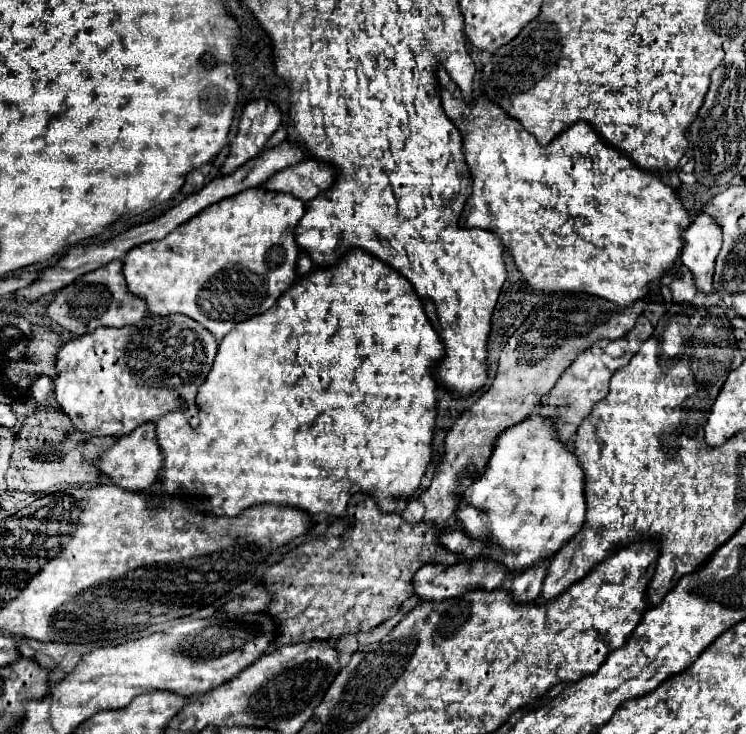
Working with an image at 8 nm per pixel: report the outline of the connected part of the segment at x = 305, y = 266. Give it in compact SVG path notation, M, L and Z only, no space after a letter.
M302 252L297 262L296 270L300 277L308 275L313 270L313 262L307 253Z

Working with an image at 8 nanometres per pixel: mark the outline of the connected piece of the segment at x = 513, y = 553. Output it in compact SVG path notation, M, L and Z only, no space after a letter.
M537 413L523 423L507 429L499 435L493 455L485 467L485 473L463 493L461 505L457 509L457 523L465 535L471 539L487 537L499 549L509 555L507 573L519 575L539 561L549 561L585 523L585 475L577 463L577 457L569 451L569 445L557 439L557 431L549 419Z

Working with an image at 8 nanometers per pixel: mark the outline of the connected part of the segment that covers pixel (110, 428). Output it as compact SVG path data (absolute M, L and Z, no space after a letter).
M133 325L121 329L99 327L61 345L55 363L55 399L77 431L121 437L143 423L155 423L173 409L177 411L177 391L169 391L169 387L149 387L149 383L141 383L141 379L133 375L133 367L129 367L129 339L133 339L133 335L137 335L137 327Z

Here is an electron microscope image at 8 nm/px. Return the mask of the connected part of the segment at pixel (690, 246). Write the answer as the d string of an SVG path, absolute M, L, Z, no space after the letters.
M699 213L693 223L683 231L683 239L685 239L685 247L681 253L681 263L691 271L693 279L695 279L695 287L699 293L711 293L713 291L713 269L715 269L715 257L721 249L721 229L719 225L705 213Z

